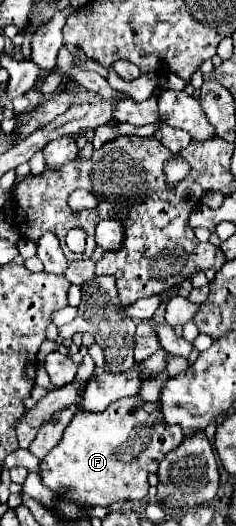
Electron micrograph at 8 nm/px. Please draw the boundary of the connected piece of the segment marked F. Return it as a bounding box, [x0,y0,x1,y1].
[40,396,182,506]

